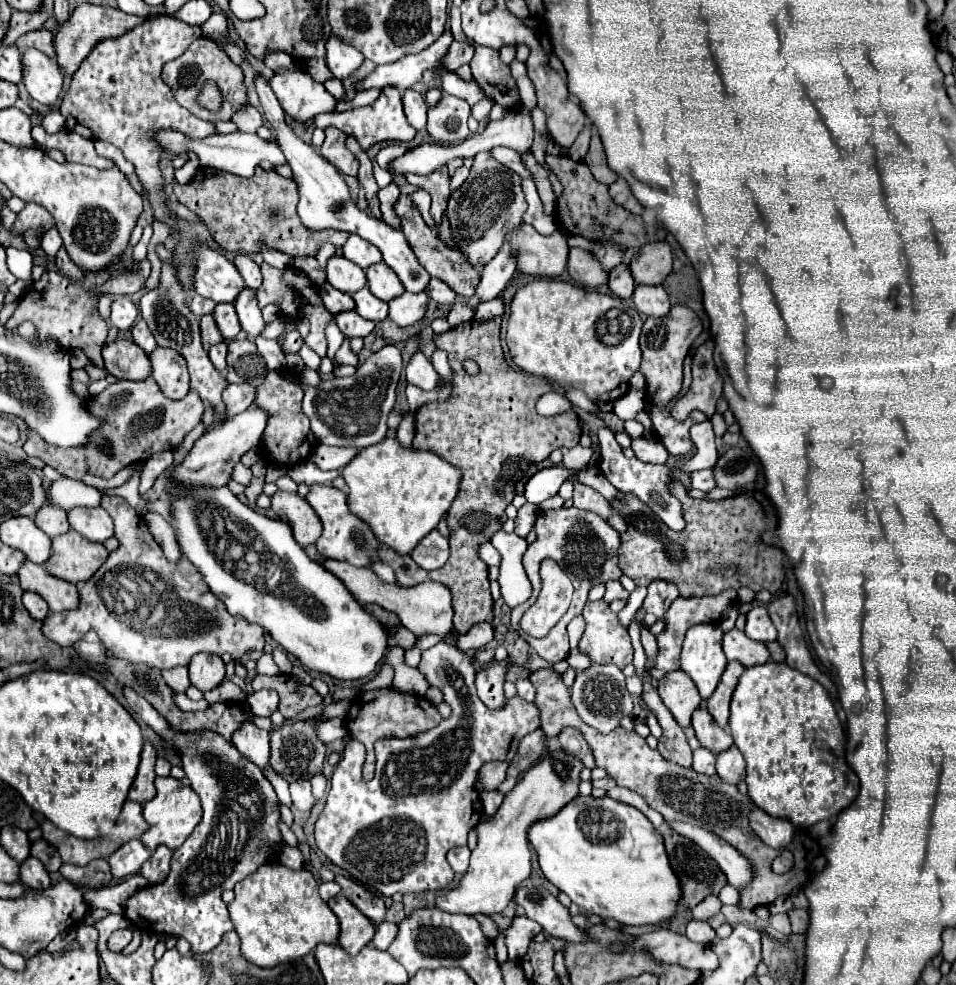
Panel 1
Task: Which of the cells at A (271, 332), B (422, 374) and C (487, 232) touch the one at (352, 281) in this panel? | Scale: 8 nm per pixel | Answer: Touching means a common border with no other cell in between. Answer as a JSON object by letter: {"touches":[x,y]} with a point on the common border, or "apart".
{"A":"apart","B":"apart","C":"apart"}

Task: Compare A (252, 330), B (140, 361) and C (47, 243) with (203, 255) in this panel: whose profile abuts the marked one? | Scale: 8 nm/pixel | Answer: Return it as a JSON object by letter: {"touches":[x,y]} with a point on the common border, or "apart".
{"A":{"touches":[238,294]},"B":"apart","C":"apart"}

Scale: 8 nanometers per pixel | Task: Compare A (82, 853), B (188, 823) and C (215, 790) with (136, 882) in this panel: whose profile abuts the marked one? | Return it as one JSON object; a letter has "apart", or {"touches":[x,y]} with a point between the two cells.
{"A":"apart","B":"apart","C":{"touches":[133,894]}}

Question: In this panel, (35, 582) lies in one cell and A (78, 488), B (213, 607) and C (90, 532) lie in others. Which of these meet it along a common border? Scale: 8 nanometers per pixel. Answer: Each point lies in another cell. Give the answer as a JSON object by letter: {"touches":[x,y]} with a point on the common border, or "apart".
{"A":"apart","B":{"touches":[69,609]},"C":"apart"}

